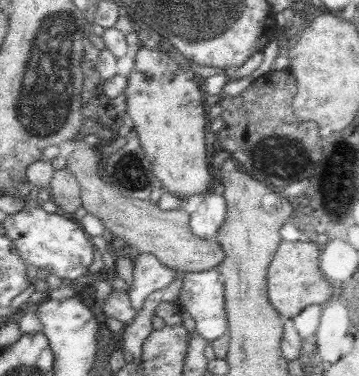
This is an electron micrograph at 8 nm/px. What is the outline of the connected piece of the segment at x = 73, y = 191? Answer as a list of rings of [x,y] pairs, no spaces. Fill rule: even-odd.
[[[67,168],[56,170],[50,186],[50,197],[53,202],[61,212],[73,217],[75,211],[82,206],[81,187],[76,177]]]

